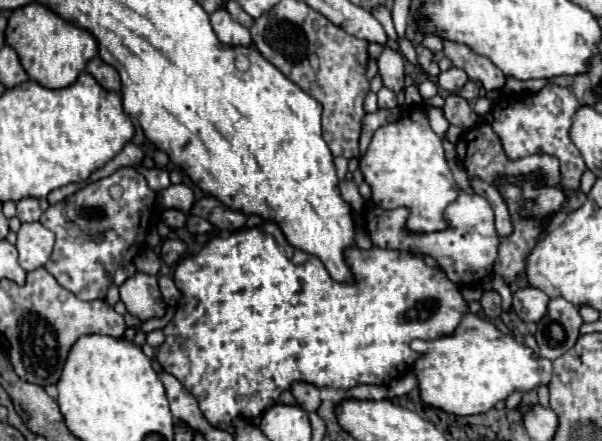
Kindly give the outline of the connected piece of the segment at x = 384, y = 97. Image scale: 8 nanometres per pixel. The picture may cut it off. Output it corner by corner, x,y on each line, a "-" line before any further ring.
382,88
378,92
378,106
380,108
396,108
398,106
396,104
396,94
392,90
388,90
388,88

